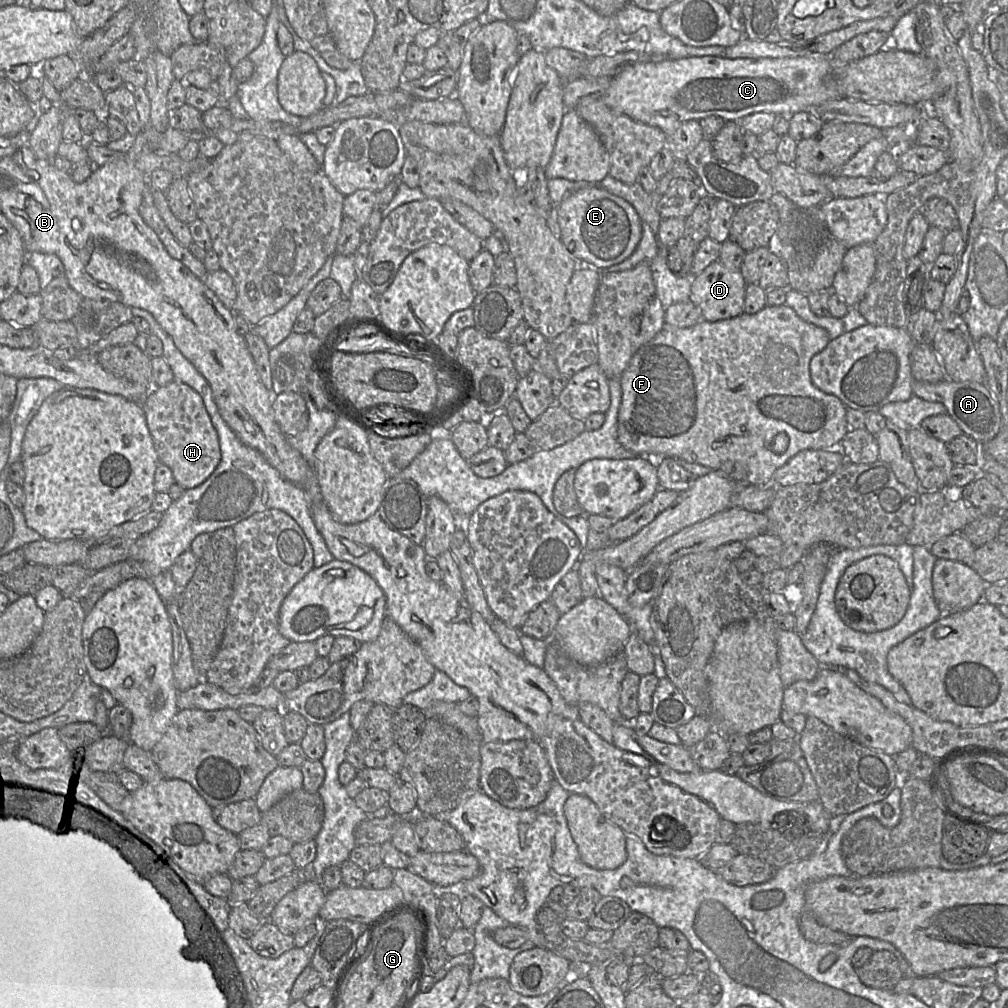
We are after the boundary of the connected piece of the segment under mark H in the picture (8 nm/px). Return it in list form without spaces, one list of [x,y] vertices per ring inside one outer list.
[[[172,381],[165,386],[154,386],[141,405],[159,461],[172,470],[175,482],[186,490],[203,483],[219,464],[221,451],[217,431],[207,413],[202,397],[188,385]]]

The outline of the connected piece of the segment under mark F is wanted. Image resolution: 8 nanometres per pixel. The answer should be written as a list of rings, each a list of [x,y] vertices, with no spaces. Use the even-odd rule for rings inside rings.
[[[786,304],[765,306],[755,314],[742,313],[734,318],[709,322],[701,319],[694,326],[675,328],[665,325],[650,341],[643,344],[631,357],[620,376],[621,403],[618,410],[618,441],[627,450],[638,456],[672,457],[687,463],[708,467],[712,471],[722,471],[735,483],[749,483],[767,486],[777,469],[785,465],[798,452],[806,449],[824,450],[839,446],[850,429],[846,420],[846,406],[834,395],[818,389],[811,380],[811,358],[821,352],[830,342],[828,332],[804,321]]]

